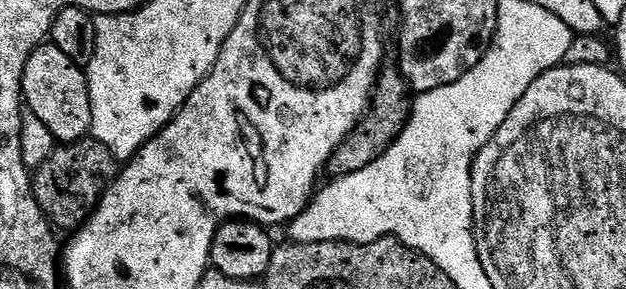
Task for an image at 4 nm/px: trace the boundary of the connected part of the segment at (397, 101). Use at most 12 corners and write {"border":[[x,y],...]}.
{"border":[[396,67],[381,70],[364,118],[328,158],[343,177],[374,165],[412,116]]}

